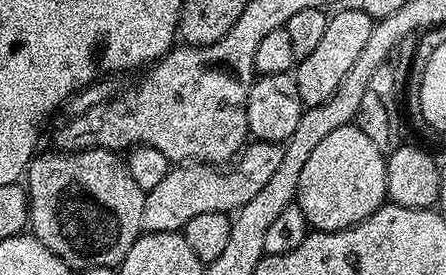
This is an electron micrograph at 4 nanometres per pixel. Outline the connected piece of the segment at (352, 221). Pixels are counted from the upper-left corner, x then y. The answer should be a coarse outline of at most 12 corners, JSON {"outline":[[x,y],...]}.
{"outline":[[356,125],[300,169],[314,231],[347,231],[387,202],[387,156]]}

